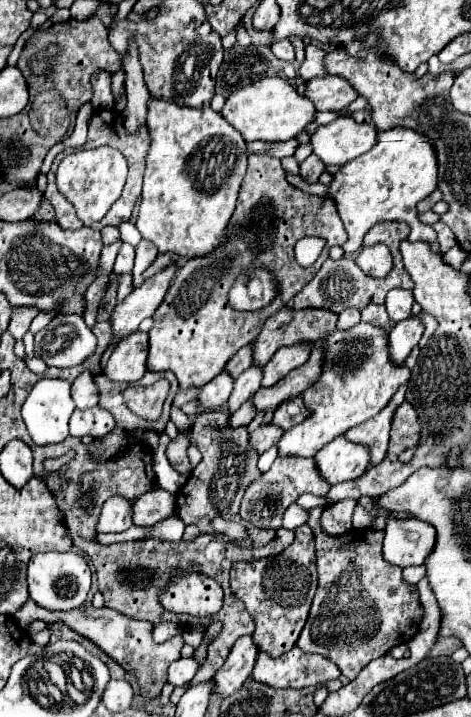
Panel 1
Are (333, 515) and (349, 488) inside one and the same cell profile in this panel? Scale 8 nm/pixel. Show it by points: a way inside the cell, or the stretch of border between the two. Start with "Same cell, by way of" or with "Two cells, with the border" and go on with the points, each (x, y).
Two cells, with the border (329, 504), (338, 503), (343, 499), (350, 498), (358, 502)

